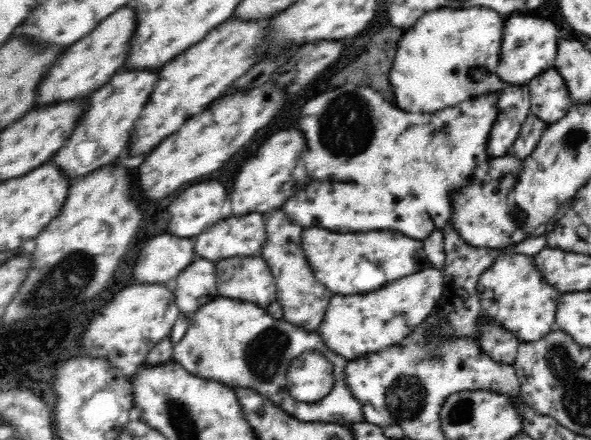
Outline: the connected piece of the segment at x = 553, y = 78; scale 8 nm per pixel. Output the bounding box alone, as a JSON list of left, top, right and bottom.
[529,69,574,124]

